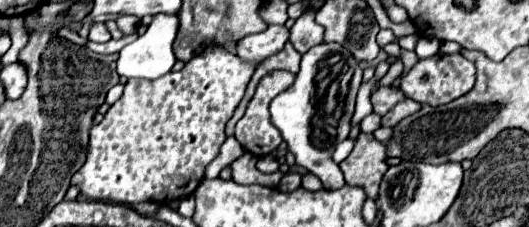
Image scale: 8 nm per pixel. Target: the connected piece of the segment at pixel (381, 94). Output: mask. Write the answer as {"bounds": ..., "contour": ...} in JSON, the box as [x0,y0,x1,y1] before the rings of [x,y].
{"bounds":[372,87,404,115],"contour":[[[378,87],[372,93],[372,105],[374,105],[374,113],[378,115],[386,115],[396,103],[404,101],[404,93],[398,87]]]}

